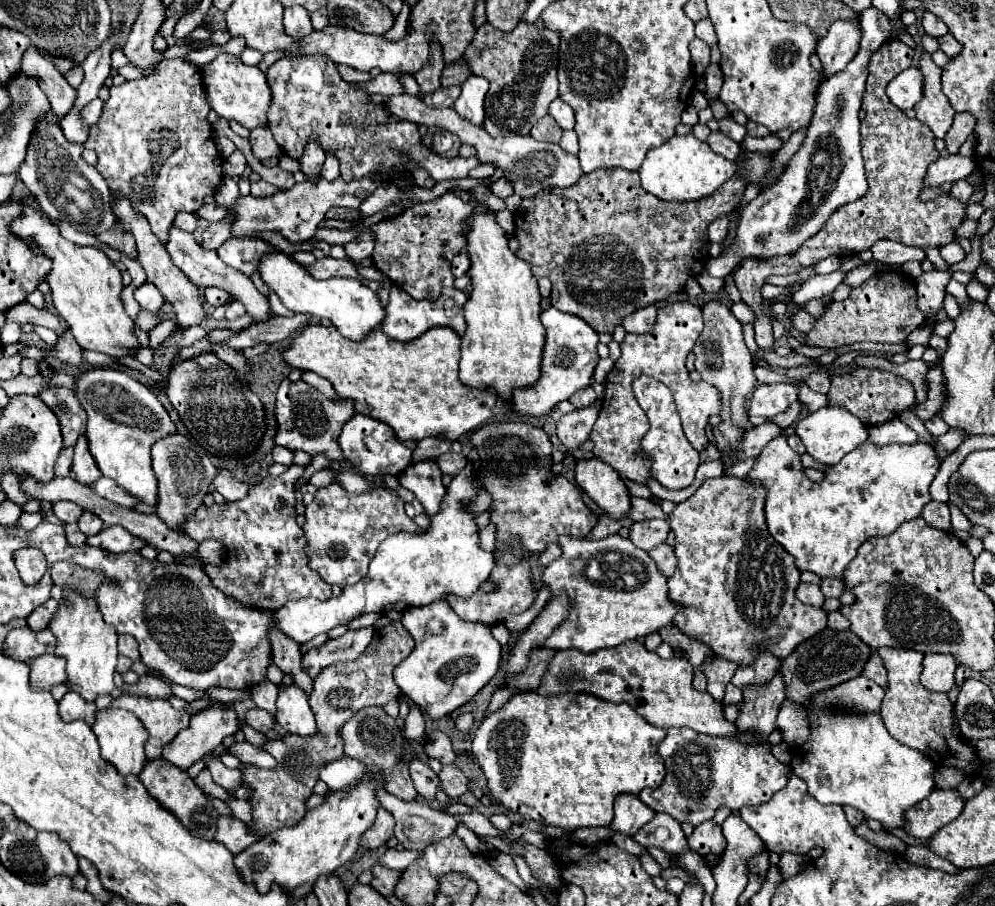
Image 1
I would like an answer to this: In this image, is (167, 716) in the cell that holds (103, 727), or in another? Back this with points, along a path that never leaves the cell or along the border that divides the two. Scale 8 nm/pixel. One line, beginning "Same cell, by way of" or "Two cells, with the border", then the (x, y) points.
Two cells, with the border (111, 707), (114, 710), (127, 710), (130, 711), (130, 714), (137, 715), (138, 720), (149, 734), (149, 740), (146, 740), (145, 745), (147, 760)

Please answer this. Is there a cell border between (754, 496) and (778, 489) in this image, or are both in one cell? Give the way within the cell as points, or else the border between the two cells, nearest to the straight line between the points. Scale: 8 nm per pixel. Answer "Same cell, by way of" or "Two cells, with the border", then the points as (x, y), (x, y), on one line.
Two cells, with the border (748, 476), (748, 478), (760, 480), (760, 482), (768, 486), (765, 501), (766, 522), (770, 534), (773, 535), (775, 541), (782, 545)

